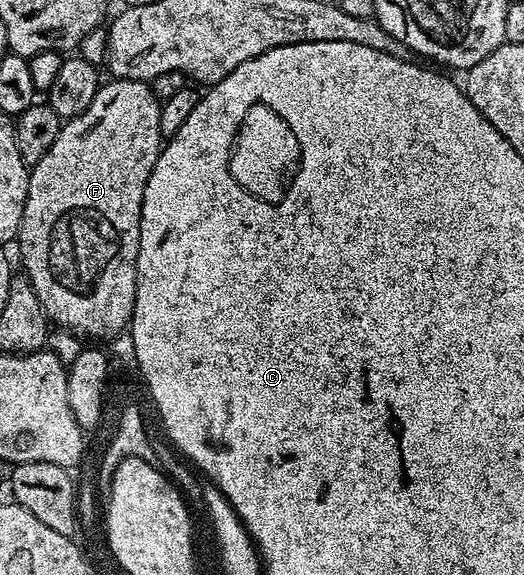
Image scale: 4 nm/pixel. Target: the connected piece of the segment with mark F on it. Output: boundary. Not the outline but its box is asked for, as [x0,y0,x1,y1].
[20,78,162,342]

